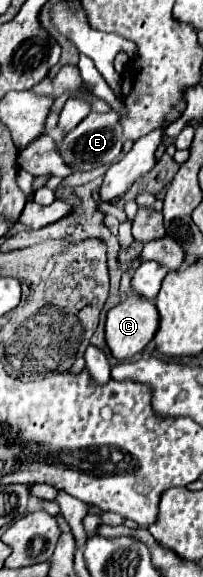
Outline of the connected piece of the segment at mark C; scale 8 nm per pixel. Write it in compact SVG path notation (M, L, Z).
M128 295L106 315L106 345L114 359L124 361L140 353L156 333L156 305Z

